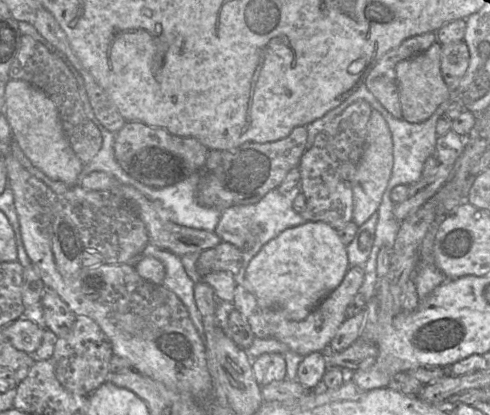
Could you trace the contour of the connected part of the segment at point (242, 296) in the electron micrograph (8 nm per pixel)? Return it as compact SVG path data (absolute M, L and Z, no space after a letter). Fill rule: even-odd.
M350 266L341 284L330 293L304 320L289 320L283 312L262 308L256 297L246 289L245 270L235 275L237 286L232 301L233 307L245 318L253 334L260 339L275 339L286 344L290 351L305 357L308 354L321 353L336 335L345 321L346 310L364 281L364 267Z

